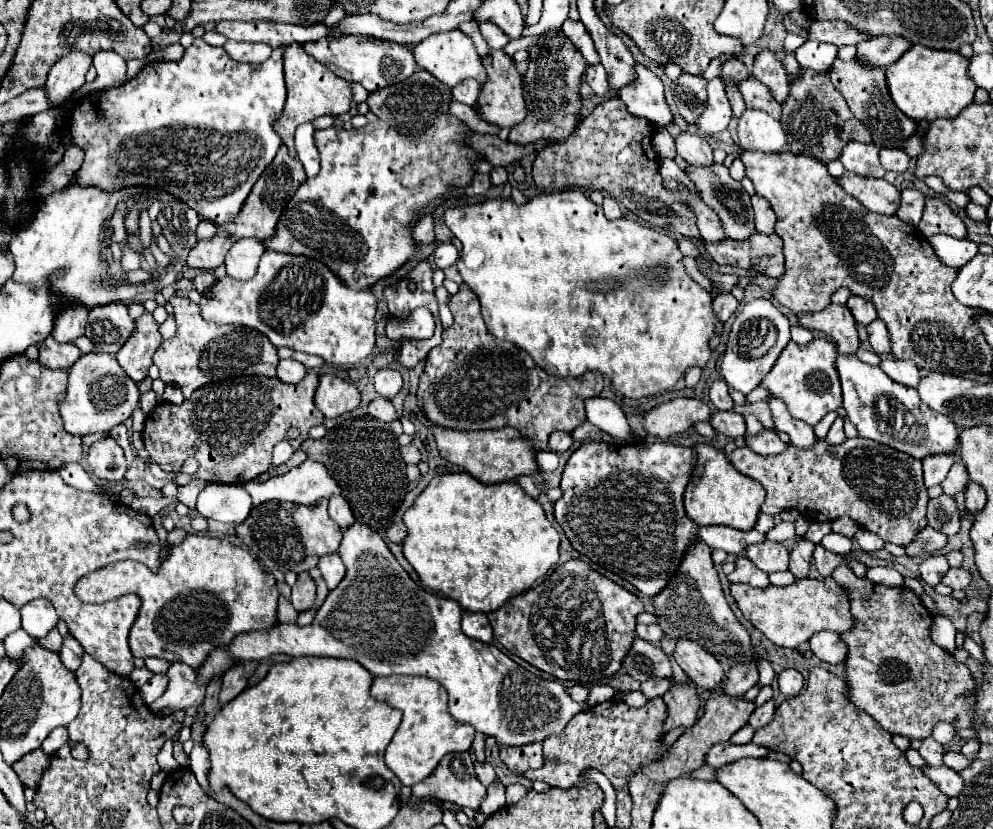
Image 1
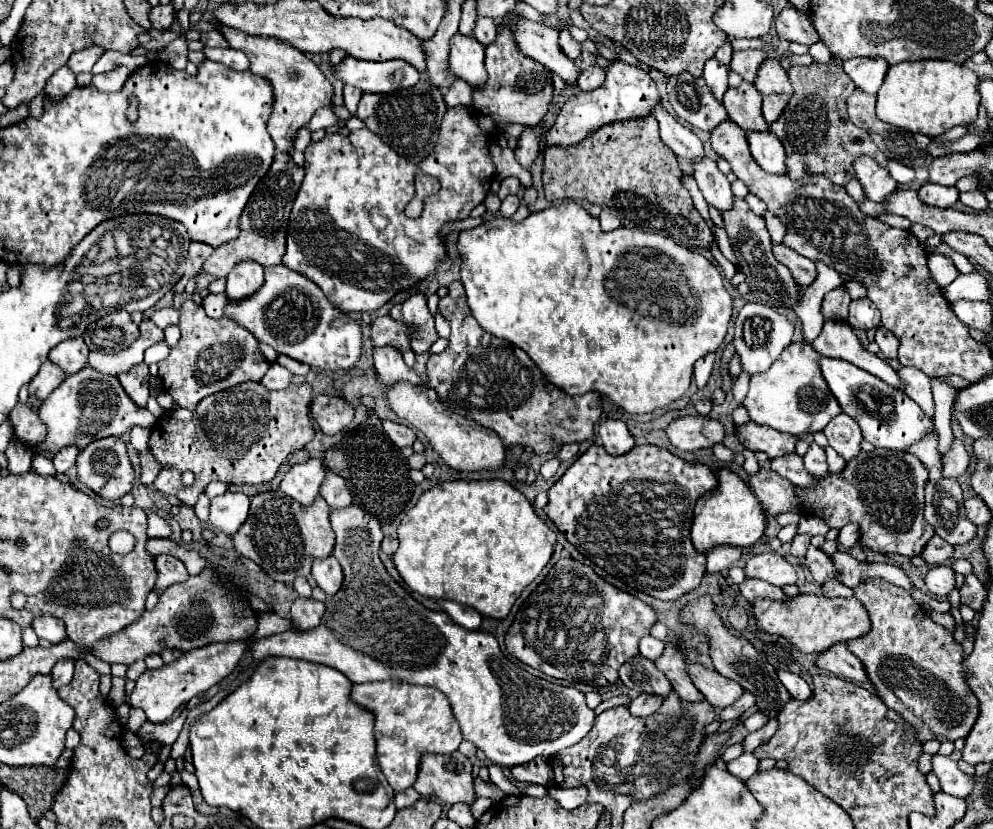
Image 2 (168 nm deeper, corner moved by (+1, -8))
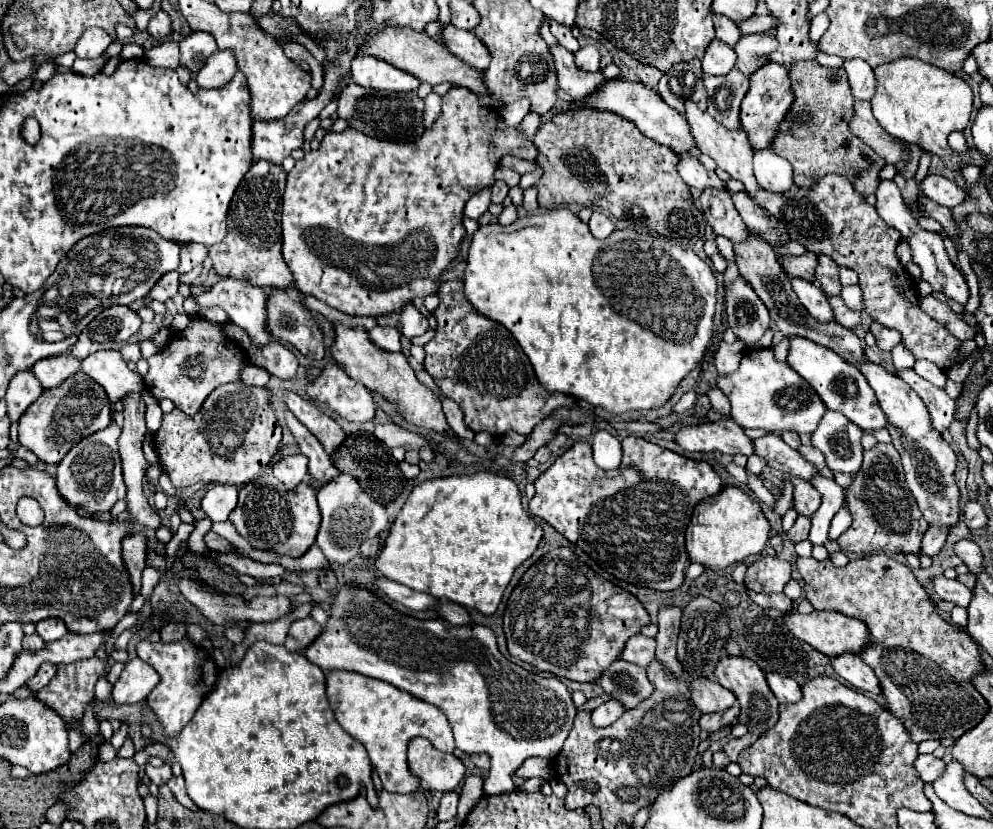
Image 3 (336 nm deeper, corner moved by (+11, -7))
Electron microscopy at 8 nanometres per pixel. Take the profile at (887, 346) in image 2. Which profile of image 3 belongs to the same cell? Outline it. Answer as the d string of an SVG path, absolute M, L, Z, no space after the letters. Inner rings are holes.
M872 322L870 332L874 334L878 348L882 348L882 350L888 350L888 352L890 352L890 350L892 350L892 348L894 348L894 346L900 342L900 334L898 334L896 330L884 328L884 326L876 324L876 322Z

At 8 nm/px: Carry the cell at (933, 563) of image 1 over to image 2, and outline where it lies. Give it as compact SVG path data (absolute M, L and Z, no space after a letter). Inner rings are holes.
M948 565L932 567L924 581L926 581L926 587L930 589L930 593L934 593L936 597L948 597L948 593L956 587L954 571Z

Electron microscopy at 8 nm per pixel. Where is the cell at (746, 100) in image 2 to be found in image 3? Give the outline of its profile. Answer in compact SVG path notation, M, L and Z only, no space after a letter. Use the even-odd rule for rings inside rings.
M736 68L726 76L704 78L708 90L708 114L726 128L740 128L740 102L748 92L748 78Z

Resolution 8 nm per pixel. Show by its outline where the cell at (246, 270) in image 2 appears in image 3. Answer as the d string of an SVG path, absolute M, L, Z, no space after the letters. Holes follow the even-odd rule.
M222 278L208 294L198 296L200 306L220 306L228 318L244 328L256 346L270 342L270 334L264 328L266 322L266 290L252 286L246 278Z

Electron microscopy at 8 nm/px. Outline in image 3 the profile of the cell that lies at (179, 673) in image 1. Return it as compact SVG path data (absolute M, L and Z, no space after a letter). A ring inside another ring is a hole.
M172 622L172 624L166 624L162 630L160 630L160 640L166 642L166 644L172 644L172 642L180 642L182 636L186 632L186 624L184 622Z

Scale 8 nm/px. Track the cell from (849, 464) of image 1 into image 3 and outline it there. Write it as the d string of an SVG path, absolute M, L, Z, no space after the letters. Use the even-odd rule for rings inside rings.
M876 444L872 450L864 452L862 468L852 478L852 484L844 490L844 504L852 514L852 526L838 538L844 552L920 554L920 542L928 530L928 523L908 490L900 454L892 444Z

